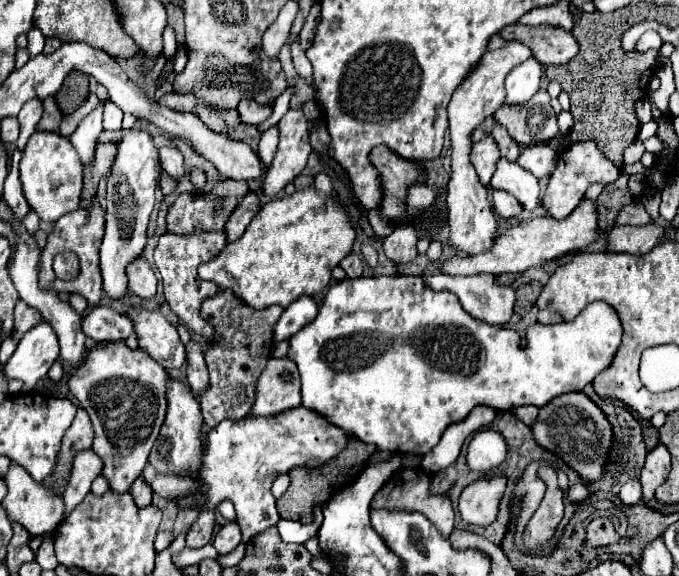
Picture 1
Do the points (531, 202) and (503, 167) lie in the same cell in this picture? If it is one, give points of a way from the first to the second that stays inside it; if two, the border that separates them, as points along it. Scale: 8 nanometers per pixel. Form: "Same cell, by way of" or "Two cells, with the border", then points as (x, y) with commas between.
Same cell, by way of (522, 184)

